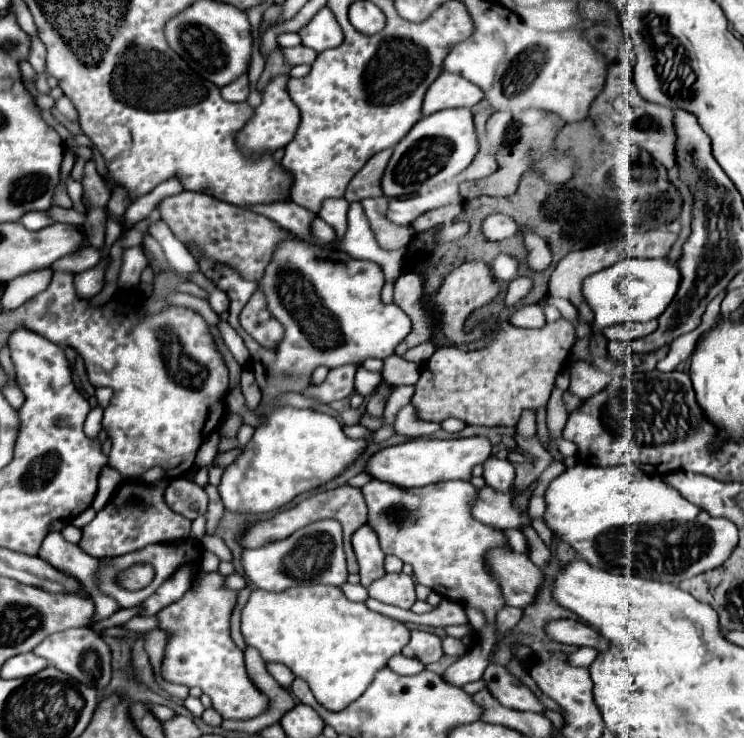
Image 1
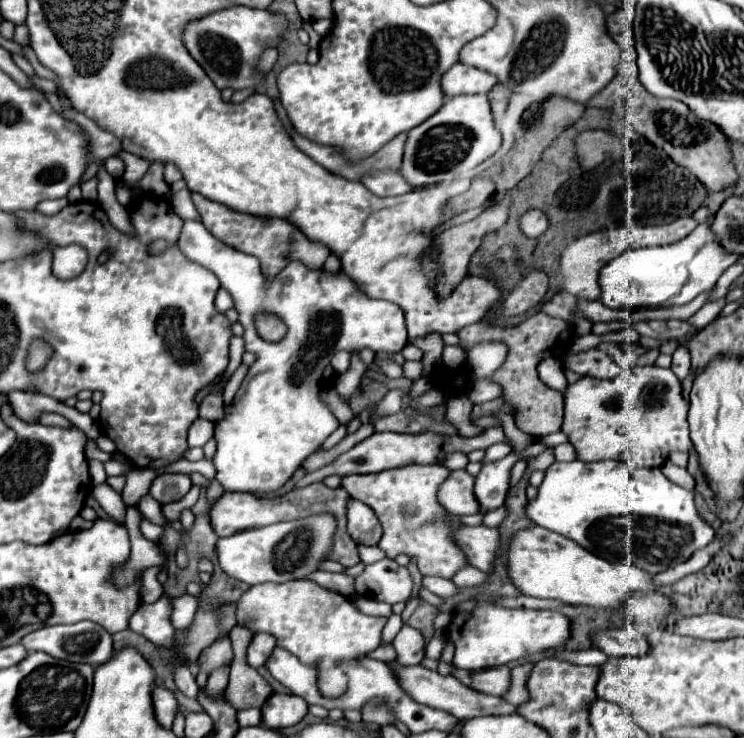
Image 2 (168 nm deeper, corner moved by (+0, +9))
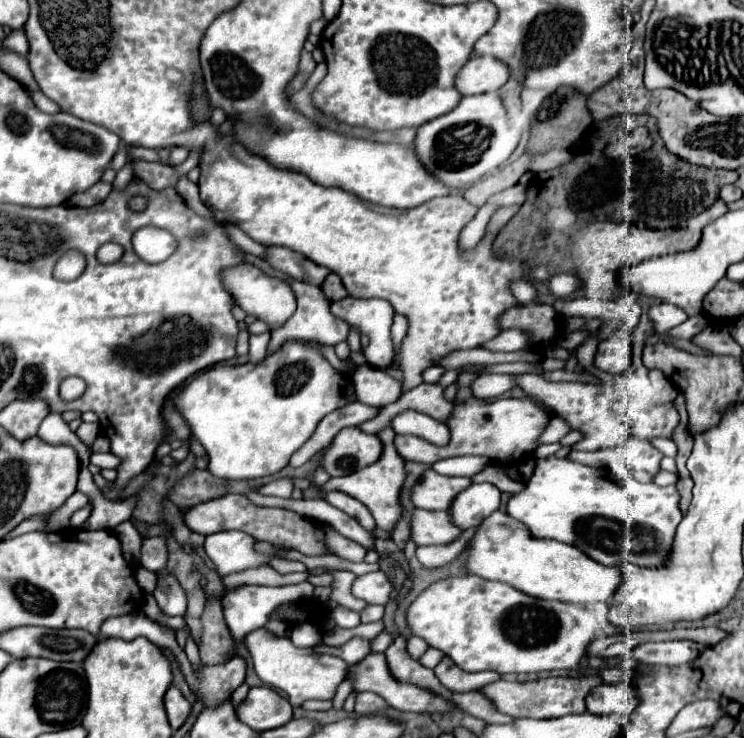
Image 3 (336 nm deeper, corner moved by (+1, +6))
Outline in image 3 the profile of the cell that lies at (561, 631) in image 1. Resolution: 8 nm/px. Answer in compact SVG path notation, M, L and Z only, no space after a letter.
M663 641L663 643L643 643L633 649L633 659L647 665L667 665L677 667L695 661L705 651L705 645L695 641Z

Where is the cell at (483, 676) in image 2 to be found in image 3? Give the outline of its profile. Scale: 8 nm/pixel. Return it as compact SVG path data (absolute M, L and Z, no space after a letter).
M443 657L441 663L435 667L435 675L439 677L439 681L455 691L455 693L465 693L465 691L479 691L481 687L485 687L485 683L493 683L499 679L499 675L495 671L479 671L479 673L467 673L463 669L459 669L449 657Z

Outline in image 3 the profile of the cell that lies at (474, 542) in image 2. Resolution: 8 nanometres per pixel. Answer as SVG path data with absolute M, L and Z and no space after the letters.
M413 509L411 513L411 539L417 545L447 545L461 529L457 529L447 511L425 511L425 509Z

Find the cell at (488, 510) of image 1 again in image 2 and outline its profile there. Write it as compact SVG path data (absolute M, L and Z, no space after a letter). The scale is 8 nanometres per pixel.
M454 470L438 492L440 504L450 514L458 514L458 516L482 512L478 498L474 494L474 482L476 478L470 476L466 470Z

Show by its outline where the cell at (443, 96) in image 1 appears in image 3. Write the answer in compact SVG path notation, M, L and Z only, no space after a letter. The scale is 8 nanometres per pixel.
M473 55L457 75L457 89L463 95L477 95L501 89L509 79L509 67L491 55Z

